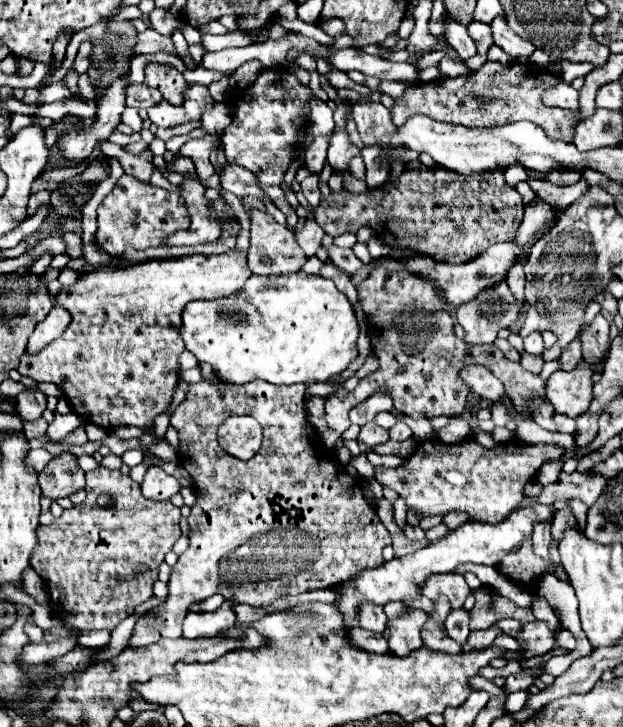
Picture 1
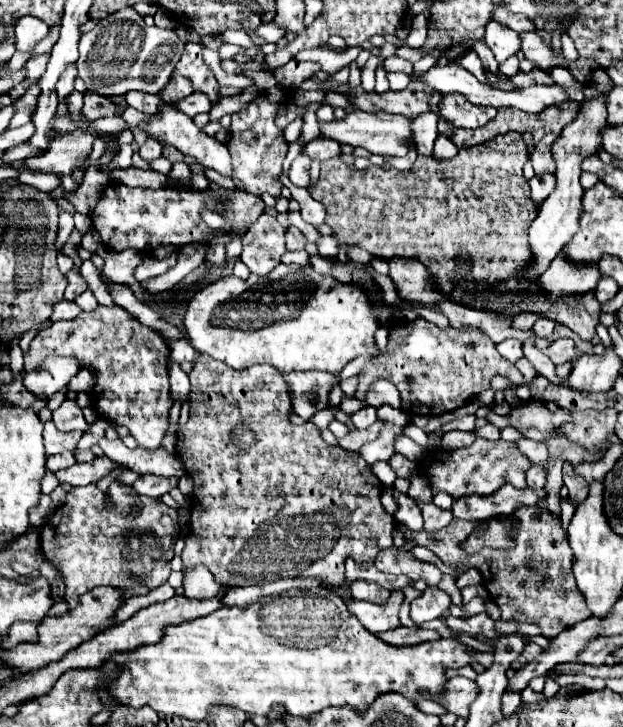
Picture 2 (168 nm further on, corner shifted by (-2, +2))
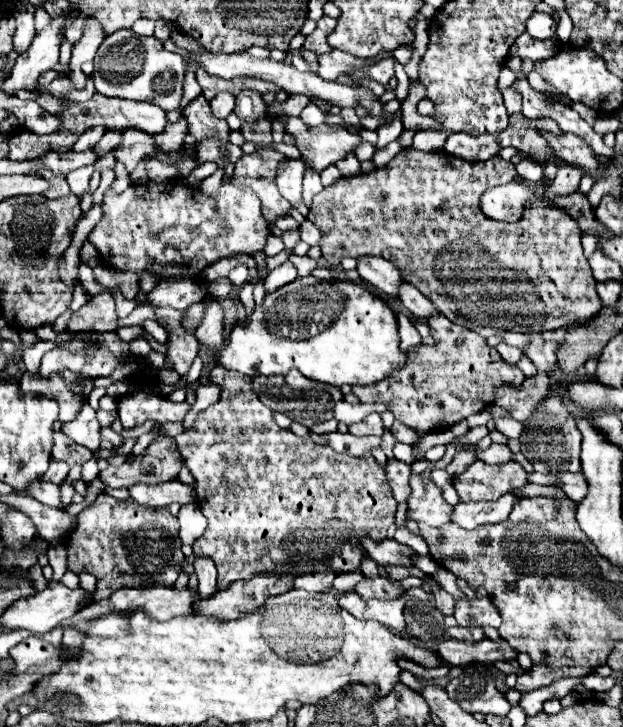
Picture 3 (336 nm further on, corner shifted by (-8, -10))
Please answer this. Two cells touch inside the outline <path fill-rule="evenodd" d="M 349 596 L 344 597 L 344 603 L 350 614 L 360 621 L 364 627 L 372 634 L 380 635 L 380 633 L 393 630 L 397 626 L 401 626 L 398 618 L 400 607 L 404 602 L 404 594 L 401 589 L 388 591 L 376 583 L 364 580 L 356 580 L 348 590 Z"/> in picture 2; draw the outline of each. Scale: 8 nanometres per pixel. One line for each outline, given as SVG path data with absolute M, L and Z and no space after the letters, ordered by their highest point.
M356 580L348 592L349 596L355 597L355 599L375 604L385 604L386 599L390 597L390 591L385 590L383 586L364 580Z
M401 589L390 591L390 597L385 604L375 604L368 601L355 599L355 597L344 597L344 603L350 614L360 621L372 634L393 630L401 626L398 618L400 607L404 602L404 594Z

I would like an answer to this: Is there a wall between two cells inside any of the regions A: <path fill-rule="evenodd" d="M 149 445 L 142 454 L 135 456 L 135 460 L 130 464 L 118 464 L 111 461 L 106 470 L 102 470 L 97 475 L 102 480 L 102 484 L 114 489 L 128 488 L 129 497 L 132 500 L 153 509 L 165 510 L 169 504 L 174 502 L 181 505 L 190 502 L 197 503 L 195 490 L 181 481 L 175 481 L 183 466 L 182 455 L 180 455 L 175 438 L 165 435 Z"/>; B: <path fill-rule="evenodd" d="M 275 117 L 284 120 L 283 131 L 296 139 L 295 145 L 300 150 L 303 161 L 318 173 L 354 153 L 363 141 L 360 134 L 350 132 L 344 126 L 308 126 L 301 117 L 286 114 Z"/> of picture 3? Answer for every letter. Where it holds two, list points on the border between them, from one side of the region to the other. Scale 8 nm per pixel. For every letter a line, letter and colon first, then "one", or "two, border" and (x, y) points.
A: two, border (174, 481), (168, 480), (152, 484), (136, 483), (128, 488)
B: one

